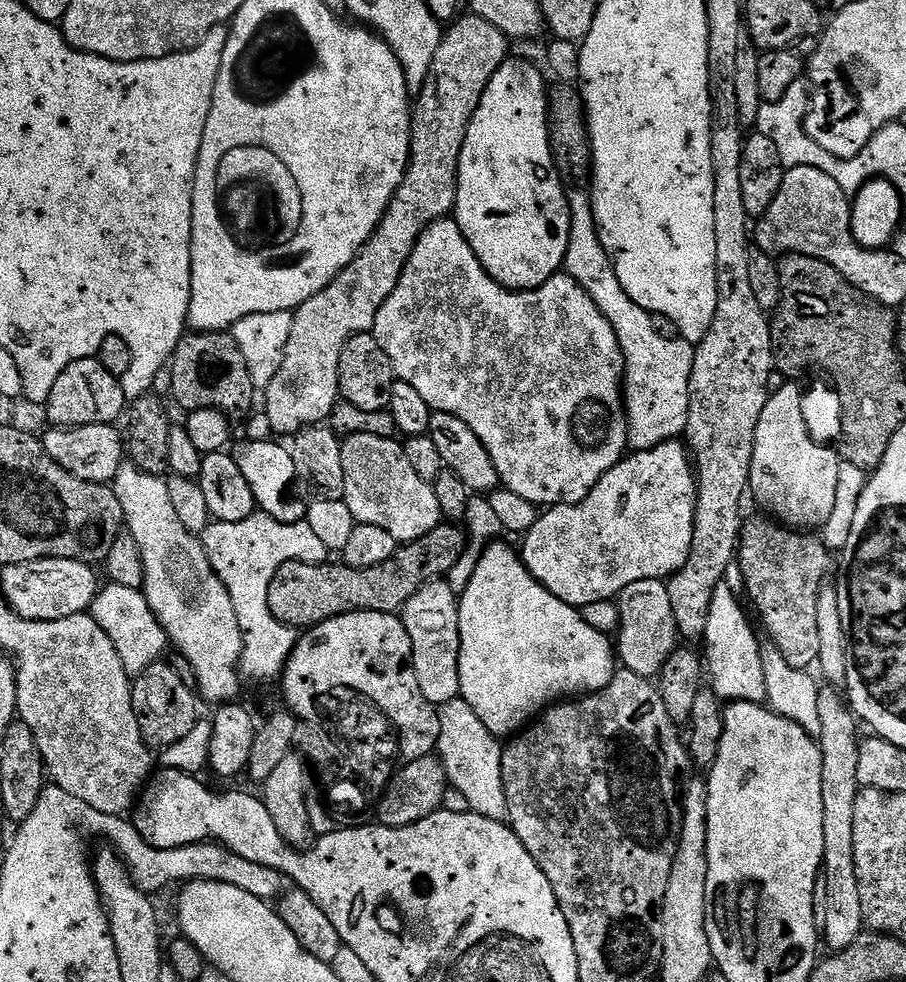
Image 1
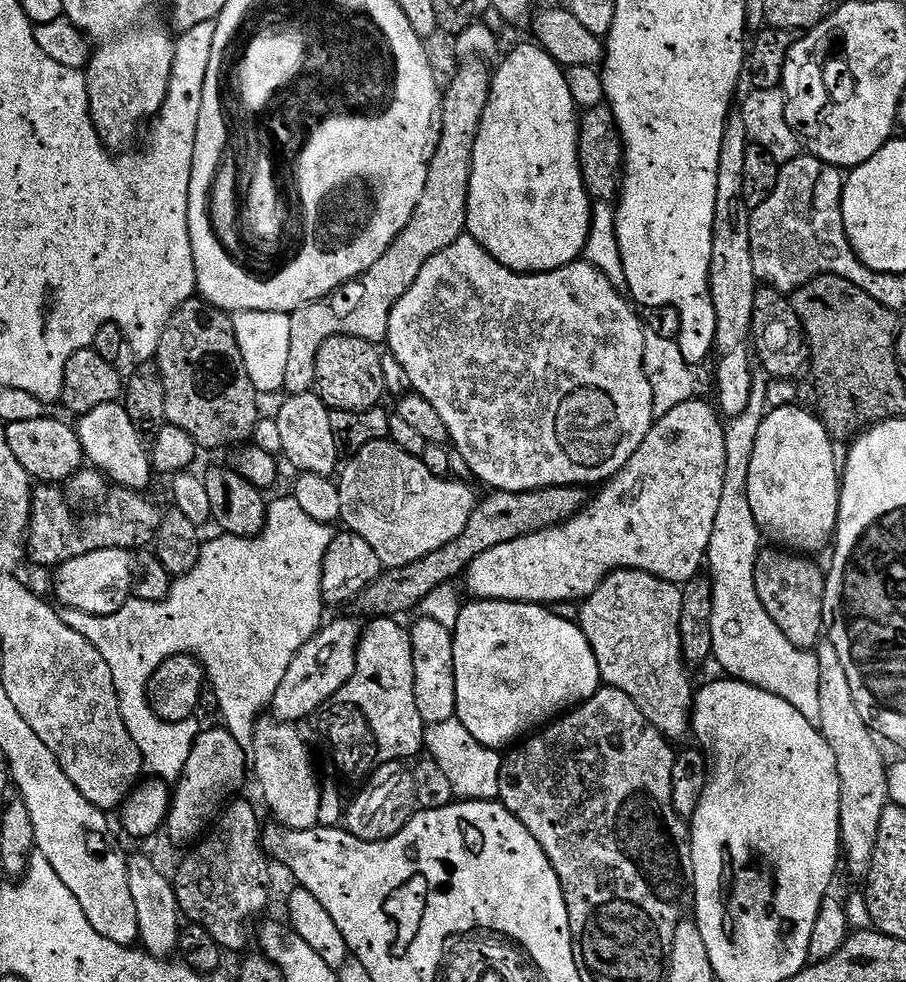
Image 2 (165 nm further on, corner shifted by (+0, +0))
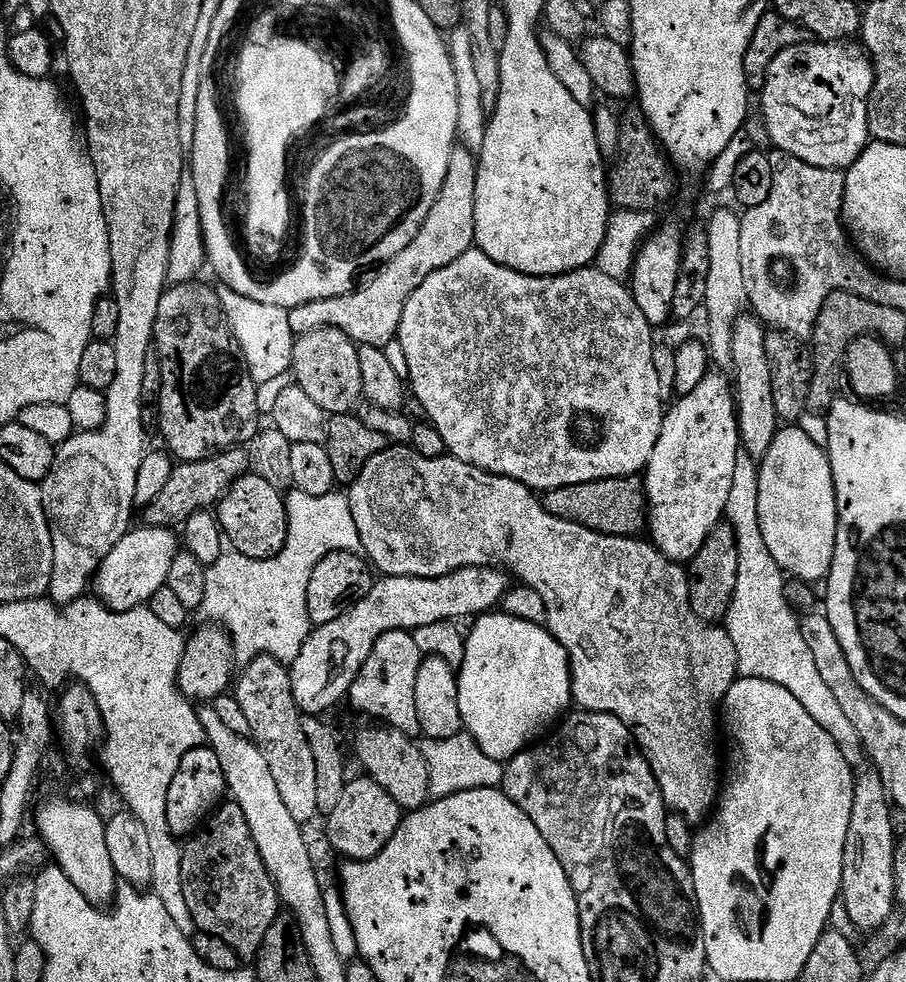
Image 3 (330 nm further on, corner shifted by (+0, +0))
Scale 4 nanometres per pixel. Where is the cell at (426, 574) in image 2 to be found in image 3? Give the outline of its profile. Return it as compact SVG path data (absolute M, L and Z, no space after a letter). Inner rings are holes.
M639 475L582 482L574 486L558 486L543 493L544 509L554 518L586 526L607 536L639 537L648 527L648 491Z

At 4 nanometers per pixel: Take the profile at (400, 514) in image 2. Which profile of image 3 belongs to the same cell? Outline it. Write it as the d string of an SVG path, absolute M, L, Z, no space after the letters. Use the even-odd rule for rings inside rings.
M390 446L382 450L382 454L374 454L374 458L370 458L366 466L362 466L362 474L358 474L358 478L347 489L346 495L350 502L350 510L354 514L354 526L358 526L363 555L371 561L377 573L384 576L442 578L446 574L454 574L463 568L499 568L507 570L515 579L517 576L520 579L517 581L523 587L538 590L538 594L542 594L542 602L546 602L548 615L546 627L553 638L566 650L572 667L572 698L575 707L586 712L601 712L617 716L629 728L636 738L640 751L648 759L652 773L656 775L665 805L675 815L685 816L689 824L696 826L715 809L722 787L722 756L721 753L720 756L716 753L716 728L718 732L718 717L721 715L726 694L740 676L738 650L734 650L734 638L730 638L727 627L720 624L707 624L696 617L690 606L687 571L677 561L666 559L656 545L647 539L607 536L590 530L586 526L578 526L574 522L554 518L554 514L544 509L543 499L522 482L514 478L490 474L486 470L457 460L451 454L438 458L426 458L410 446Z

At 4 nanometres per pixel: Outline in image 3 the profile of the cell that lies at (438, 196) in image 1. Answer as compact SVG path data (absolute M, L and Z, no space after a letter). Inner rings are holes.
M457 147L450 158L446 182L442 184L438 202L434 202L430 214L426 214L426 222L422 222L418 238L414 238L414 242L402 250L402 254L383 265L365 288L360 286L345 296L306 302L297 308L288 309L292 333L298 337L319 328L337 328L356 341L357 345L375 348L385 348L391 340L397 339L406 302L410 302L414 290L418 290L418 286L422 286L430 274L442 270L442 266L450 266L450 262L462 258L462 254L473 251L476 242L474 194L477 167L477 157L467 148Z

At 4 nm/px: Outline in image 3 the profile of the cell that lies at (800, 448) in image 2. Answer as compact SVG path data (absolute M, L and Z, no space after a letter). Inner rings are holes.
M784 426L777 432L759 465L758 522L762 522L762 538L766 538L766 546L770 554L774 554L774 562L797 581L823 581L832 568L836 549L836 487L827 451L821 441L819 444L800 426Z

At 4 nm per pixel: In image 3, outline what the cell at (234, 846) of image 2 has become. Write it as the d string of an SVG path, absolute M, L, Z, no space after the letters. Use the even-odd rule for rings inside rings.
M235 802L221 803L203 827L183 845L183 849L182 894L186 894L186 906L190 906L190 918L194 918L197 929L206 934L214 934L214 938L222 938L222 942L226 942L226 946L230 946L230 950L234 950L241 961L255 961L260 953L262 938L266 938L266 930L270 930L276 917L281 915L282 903L279 890L251 837L250 825L242 814L242 806Z

